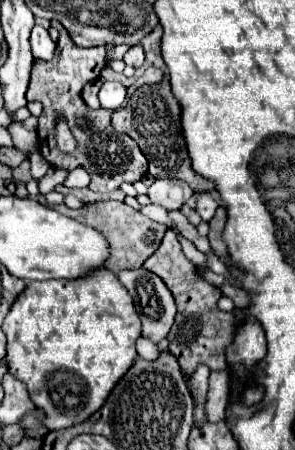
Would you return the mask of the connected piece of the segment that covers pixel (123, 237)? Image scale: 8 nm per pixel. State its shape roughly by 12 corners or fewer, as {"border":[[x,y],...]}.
{"border":[[124,202],[84,204],[74,216],[106,236],[106,268],[140,268],[168,226]]}

